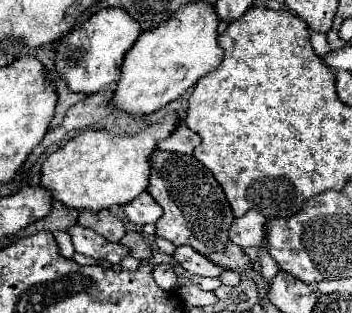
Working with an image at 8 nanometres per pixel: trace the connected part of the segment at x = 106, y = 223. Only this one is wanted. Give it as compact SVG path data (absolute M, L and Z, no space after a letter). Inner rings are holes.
M101 210L97 214L93 214L93 212L81 212L77 224L83 226L83 228L95 230L97 234L105 236L109 242L119 242L125 236L123 222L115 214L111 214L109 210Z

